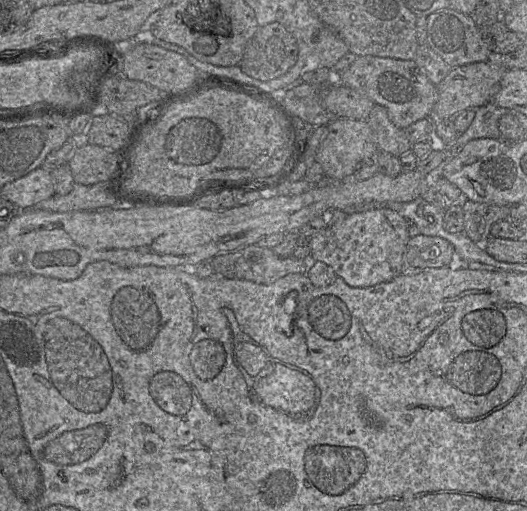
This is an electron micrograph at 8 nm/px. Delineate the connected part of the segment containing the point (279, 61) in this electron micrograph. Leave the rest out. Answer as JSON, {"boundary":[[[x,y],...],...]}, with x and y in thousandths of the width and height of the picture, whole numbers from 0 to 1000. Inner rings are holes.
{"boundary":[[[533,45],[490,49],[454,131],[482,155],[512,159],[539,147],[560,127],[565,102],[560,72]]]}

